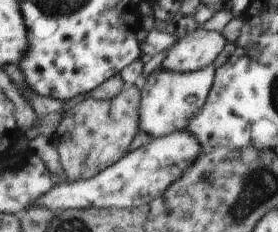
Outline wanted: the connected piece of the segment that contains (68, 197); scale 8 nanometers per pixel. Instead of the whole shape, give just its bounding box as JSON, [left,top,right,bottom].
[35,129,205,213]

